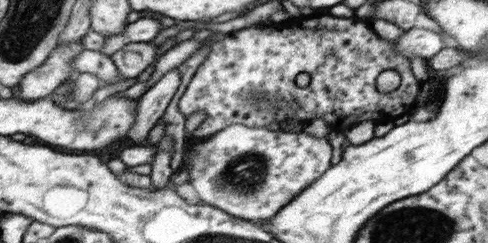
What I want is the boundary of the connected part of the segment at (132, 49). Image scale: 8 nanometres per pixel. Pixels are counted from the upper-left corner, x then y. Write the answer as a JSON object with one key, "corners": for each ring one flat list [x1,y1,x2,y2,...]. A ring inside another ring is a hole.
{"corners":[[129,43,110,55,119,79,137,77,148,65,157,61,157,46,151,43]]}

